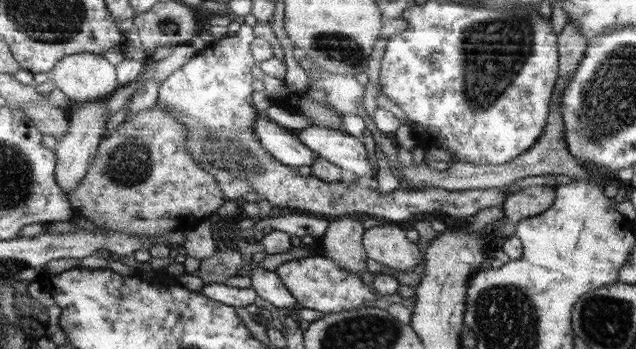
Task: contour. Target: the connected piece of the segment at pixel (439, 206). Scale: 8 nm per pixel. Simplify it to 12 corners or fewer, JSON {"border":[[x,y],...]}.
{"border":[[243,23],[161,82],[190,156],[226,200],[389,223],[499,207],[362,178],[328,183],[280,163],[254,133],[254,26]]}

